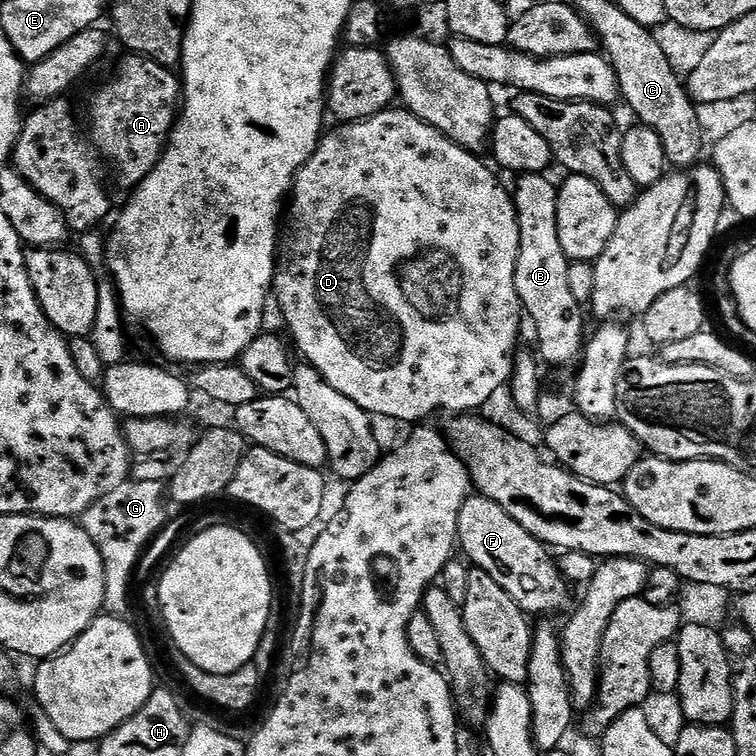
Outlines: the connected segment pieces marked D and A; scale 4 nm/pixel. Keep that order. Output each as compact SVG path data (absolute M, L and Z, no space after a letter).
M385 110L379 112L378 115L372 116L369 120L358 120L355 122L344 122L336 128L332 133L321 135L320 144L316 147L315 154L308 159L302 166L302 170L296 175L295 182L292 183L292 191L290 193L290 212L292 208L292 217L287 217L286 227L282 232L282 243L278 248L278 259L276 262L276 278L274 281L274 300L280 303L280 312L284 315L284 320L288 323L287 335L290 337L291 343L294 345L295 351L300 352L305 361L313 364L322 374L322 378L326 382L330 382L330 386L334 386L334 390L338 390L338 394L346 394L346 398L350 398L350 402L358 402L358 406L362 406L362 410L366 410L373 417L385 416L388 420L412 420L408 422L424 422L431 412L452 412L448 414L472 414L480 408L500 387L507 385L512 379L512 366L514 363L514 353L517 351L516 339L520 336L520 316L522 320L522 305L518 298L518 290L516 289L516 267L518 266L518 246L520 245L520 227L516 221L516 206L513 197L496 181L496 176L483 164L481 158L475 152L469 152L467 148L458 146L450 138L446 138L437 128L430 126L426 122L422 122L417 116L407 110L399 110L400 112L392 112L393 110Z
M124 54L117 62L112 77L88 100L88 129L80 125L68 98L41 103L29 116L27 113L23 117L11 163L16 172L22 174L22 178L26 178L38 194L42 194L42 198L60 208L73 233L83 234L99 229L99 224L107 218L112 208L108 188L104 185L104 171L107 168L117 172L125 189L131 190L148 177L154 166L158 166L160 154L168 143L182 107L182 80L172 72L175 71L169 65L158 63L151 55Z

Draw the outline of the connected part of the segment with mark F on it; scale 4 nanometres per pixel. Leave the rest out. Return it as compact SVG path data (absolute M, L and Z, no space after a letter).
M479 494L469 495L458 514L456 539L459 551L464 551L475 567L486 570L486 574L490 574L490 578L494 578L494 582L518 602L523 612L533 617L544 616L547 612L560 612L567 606L573 589L561 574L553 553L534 538L534 534L522 530L522 526L498 506L498 502Z

